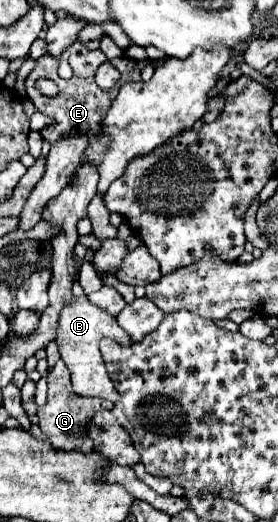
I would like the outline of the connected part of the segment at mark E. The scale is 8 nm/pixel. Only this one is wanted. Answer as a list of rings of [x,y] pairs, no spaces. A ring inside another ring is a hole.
[[[75,41],[73,45],[69,45],[63,55],[61,55],[73,69],[73,75],[71,79],[61,79],[59,73],[57,73],[57,59],[49,59],[49,57],[39,57],[37,59],[37,65],[35,69],[29,73],[29,77],[25,79],[25,91],[27,91],[27,97],[33,101],[33,105],[49,117],[49,125],[45,129],[41,129],[41,137],[53,145],[53,141],[59,141],[63,137],[73,137],[73,135],[83,135],[87,141],[99,141],[101,145],[107,145],[109,137],[103,133],[101,129],[101,121],[103,117],[107,115],[107,107],[111,105],[113,101],[113,93],[111,91],[105,91],[101,87],[97,87],[95,83],[95,71],[101,63],[107,61],[105,53],[101,53],[99,49],[95,51],[87,51],[83,43]],[[47,75],[49,79],[53,79],[57,85],[59,85],[59,95],[57,97],[43,97],[39,91],[35,91],[33,83]],[[105,93],[109,93],[109,103],[105,101]]]

